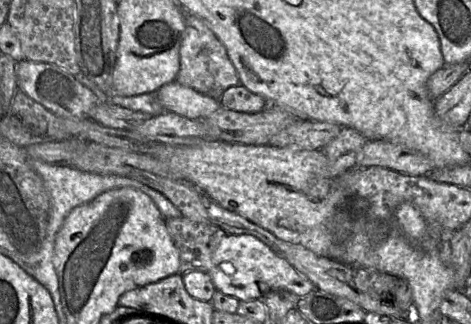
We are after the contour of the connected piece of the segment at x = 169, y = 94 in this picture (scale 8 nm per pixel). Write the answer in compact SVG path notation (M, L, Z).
M172 81L156 92L164 112L173 112L189 119L205 119L220 106L220 100L202 94L179 82Z

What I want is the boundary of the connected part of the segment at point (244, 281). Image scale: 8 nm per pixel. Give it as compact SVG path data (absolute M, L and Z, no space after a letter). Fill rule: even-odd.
M225 234L216 247L208 271L216 288L239 301L262 299L275 290L287 290L302 298L316 290L315 285L259 239L248 234Z

